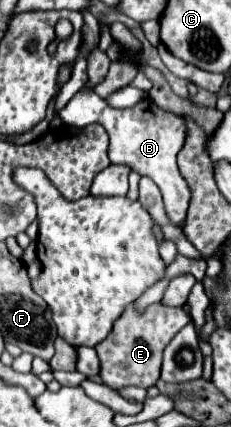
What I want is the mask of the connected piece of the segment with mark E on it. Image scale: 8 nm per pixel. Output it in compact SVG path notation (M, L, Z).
M129 303L123 315L113 323L111 333L97 343L95 351L101 359L101 381L111 389L143 387L149 389L161 375L161 355L169 341L189 323L189 315L183 309L165 307L163 303L147 305L145 311L137 309L137 303Z

